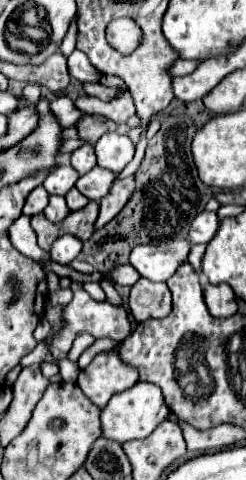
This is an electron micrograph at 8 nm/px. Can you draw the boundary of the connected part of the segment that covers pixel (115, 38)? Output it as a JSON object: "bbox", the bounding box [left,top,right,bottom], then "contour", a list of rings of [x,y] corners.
{"bbox":[106,18,142,54],"contour":[[[116,18],[106,28],[108,44],[120,54],[132,54],[136,46],[140,46],[142,30],[132,18]]]}

